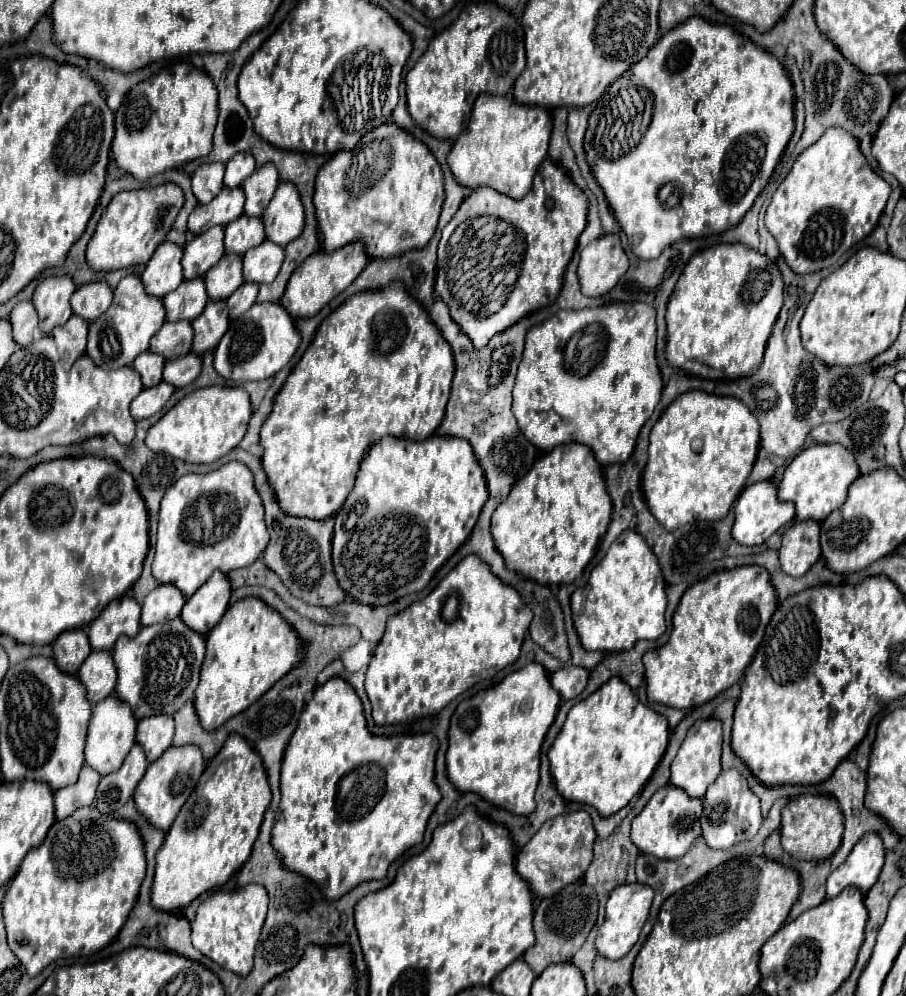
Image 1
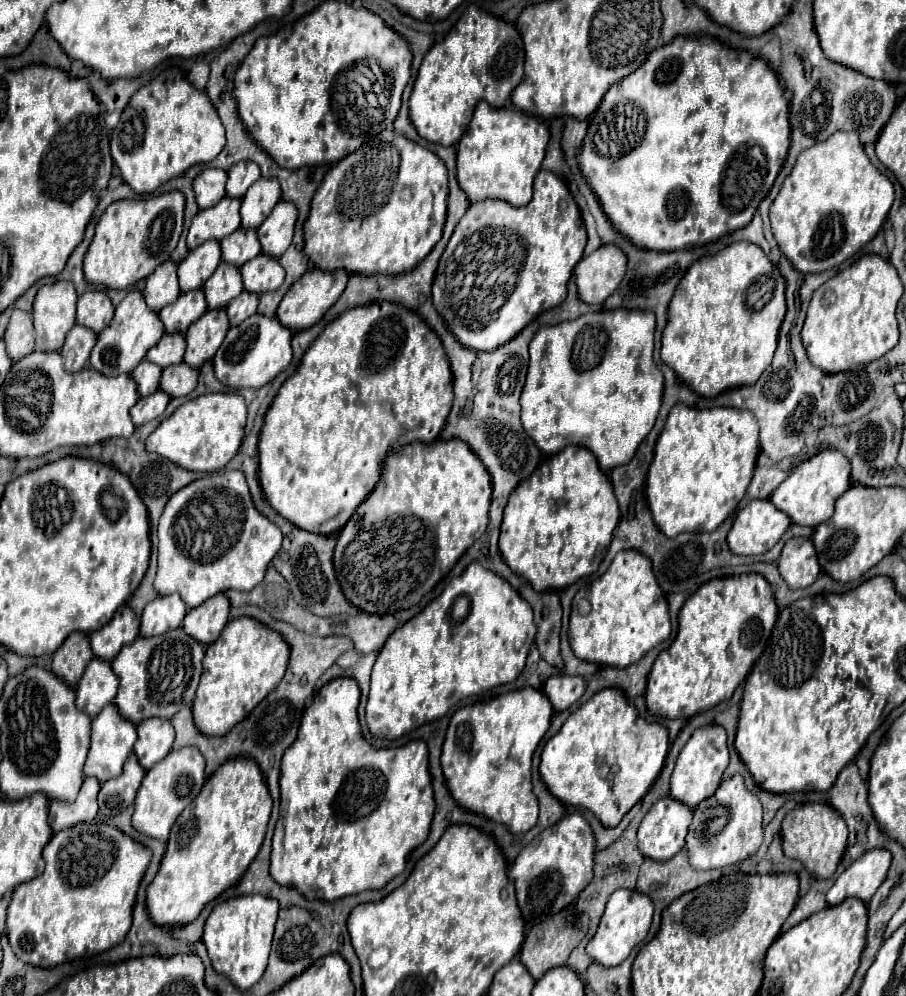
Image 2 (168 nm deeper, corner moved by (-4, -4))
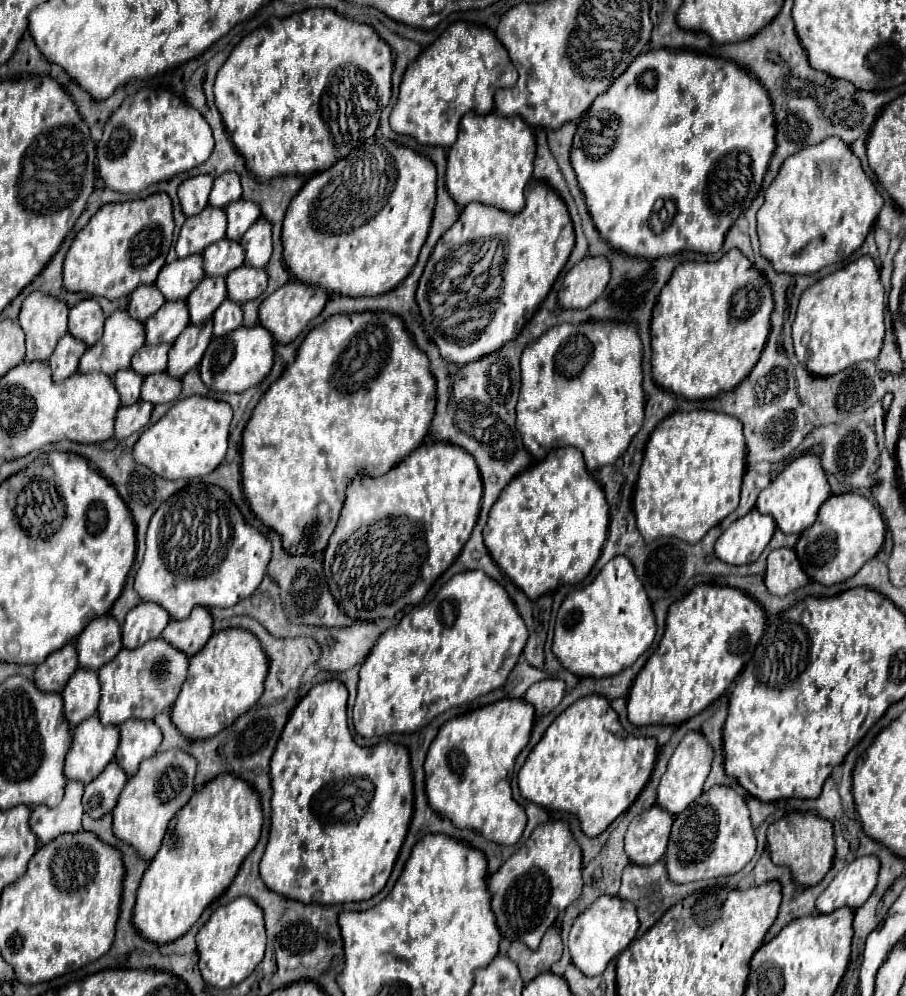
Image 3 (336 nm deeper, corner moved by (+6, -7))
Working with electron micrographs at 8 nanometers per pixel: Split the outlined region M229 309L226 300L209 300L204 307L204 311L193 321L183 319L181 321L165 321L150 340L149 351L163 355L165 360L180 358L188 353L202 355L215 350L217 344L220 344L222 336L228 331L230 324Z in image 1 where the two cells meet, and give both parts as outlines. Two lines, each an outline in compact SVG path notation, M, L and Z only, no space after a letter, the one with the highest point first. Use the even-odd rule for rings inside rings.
M209 300L204 311L193 319L194 341L192 354L202 355L215 350L230 324L229 309L226 300Z
M187 319L181 321L165 321L150 340L149 351L163 355L165 360L180 358L192 352L194 329L192 322Z

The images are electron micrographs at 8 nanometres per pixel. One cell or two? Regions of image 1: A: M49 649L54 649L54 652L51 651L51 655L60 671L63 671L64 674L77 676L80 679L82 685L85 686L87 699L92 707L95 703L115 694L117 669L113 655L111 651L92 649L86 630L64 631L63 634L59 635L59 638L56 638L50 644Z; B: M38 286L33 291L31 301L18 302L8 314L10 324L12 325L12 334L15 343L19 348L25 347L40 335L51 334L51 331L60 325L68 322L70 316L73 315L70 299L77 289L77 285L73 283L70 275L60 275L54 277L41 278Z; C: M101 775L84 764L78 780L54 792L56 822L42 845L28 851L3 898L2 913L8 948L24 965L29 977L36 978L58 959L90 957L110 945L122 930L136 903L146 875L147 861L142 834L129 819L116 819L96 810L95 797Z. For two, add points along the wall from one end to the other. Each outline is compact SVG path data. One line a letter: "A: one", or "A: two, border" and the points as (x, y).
A: two, border (93, 649), (80, 665), (76, 672), (77, 675)
B: two, border (30, 302), (37, 313), (39, 332)
C: two, border (94, 806), (80, 806), (57, 820)

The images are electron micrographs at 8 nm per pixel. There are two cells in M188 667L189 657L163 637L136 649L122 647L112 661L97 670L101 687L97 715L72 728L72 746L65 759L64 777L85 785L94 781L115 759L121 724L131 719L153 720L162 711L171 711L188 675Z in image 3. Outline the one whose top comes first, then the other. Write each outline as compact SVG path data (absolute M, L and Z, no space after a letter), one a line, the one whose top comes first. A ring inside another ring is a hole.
M163 637L136 649L122 650L97 670L101 695L97 716L104 726L121 726L126 720L153 720L162 711L171 711L188 675L189 657Z
M97 715L72 728L72 746L64 765L64 777L83 782L94 781L115 759L119 745L119 726L104 726Z

